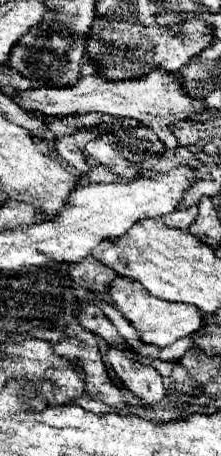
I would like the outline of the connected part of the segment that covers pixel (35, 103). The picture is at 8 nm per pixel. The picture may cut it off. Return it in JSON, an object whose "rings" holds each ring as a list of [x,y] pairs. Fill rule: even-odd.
{"rings":[[[153,68],[149,74],[137,80],[105,80],[101,76],[85,76],[79,78],[73,86],[63,88],[35,88],[25,90],[17,96],[17,104],[25,110],[37,110],[45,116],[69,116],[69,114],[87,114],[101,112],[117,118],[133,118],[147,124],[155,132],[166,150],[176,149],[179,144],[167,124],[189,118],[189,114],[203,112],[205,104],[199,98],[193,98],[185,92],[185,84],[181,84],[183,76],[179,72],[167,72],[165,68]]]}

